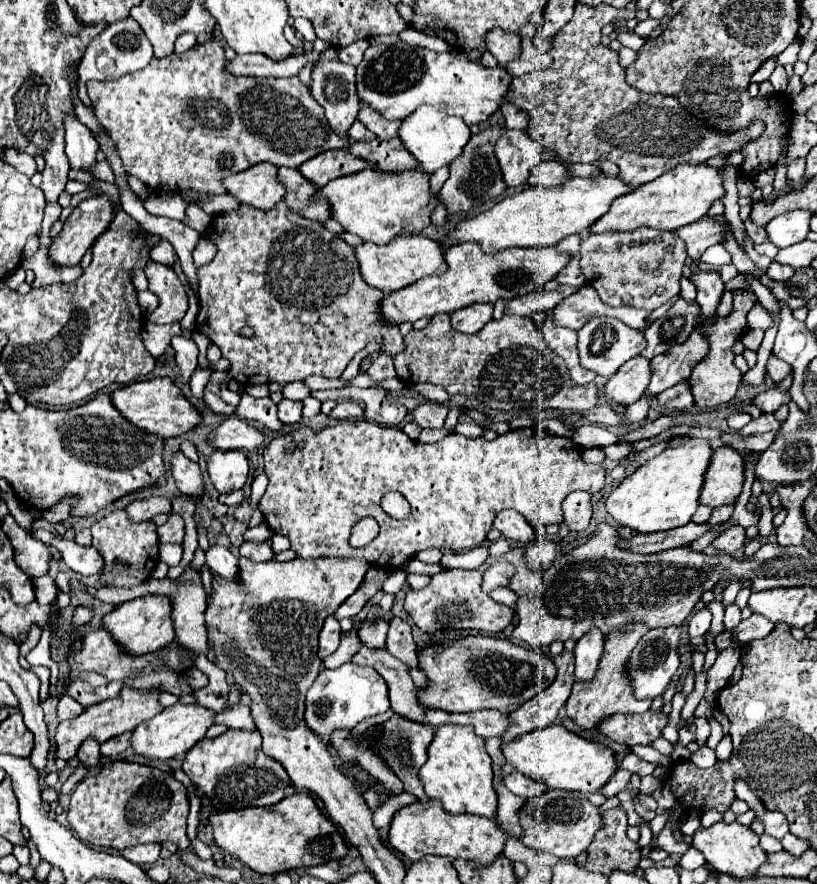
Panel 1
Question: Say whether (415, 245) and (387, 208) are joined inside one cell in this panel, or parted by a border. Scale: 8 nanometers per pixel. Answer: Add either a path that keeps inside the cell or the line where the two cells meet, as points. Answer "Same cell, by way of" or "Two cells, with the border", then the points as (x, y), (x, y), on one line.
Two cells, with the border (364, 241), (373, 244), (383, 245), (388, 244), (395, 236), (398, 235), (423, 234)

